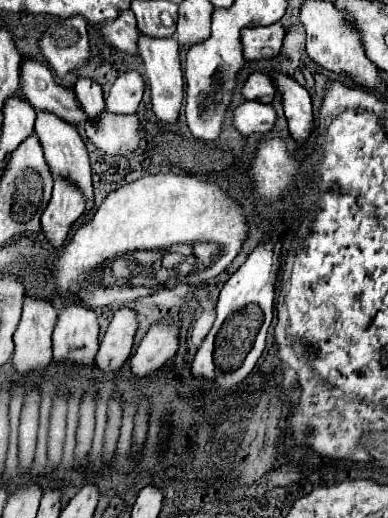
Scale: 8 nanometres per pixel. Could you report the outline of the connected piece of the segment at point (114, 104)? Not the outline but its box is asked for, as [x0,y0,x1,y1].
[106,69,144,115]

